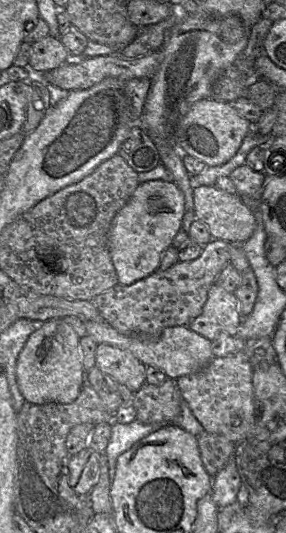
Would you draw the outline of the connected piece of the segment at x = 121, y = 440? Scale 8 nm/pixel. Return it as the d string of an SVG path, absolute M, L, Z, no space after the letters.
M136 419L128 424L112 421L110 440L104 451L109 464L110 486L116 471L118 457L136 442L166 425L167 423L144 424Z

